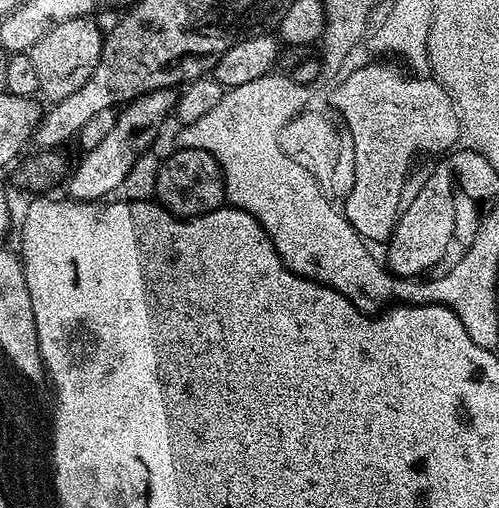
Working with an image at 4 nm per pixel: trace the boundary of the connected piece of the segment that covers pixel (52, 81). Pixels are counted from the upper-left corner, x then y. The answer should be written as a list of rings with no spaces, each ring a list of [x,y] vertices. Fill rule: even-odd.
[[[92,17],[68,19],[56,24],[29,51],[39,81],[39,94],[53,103],[70,97],[87,82],[102,56],[104,33]]]

